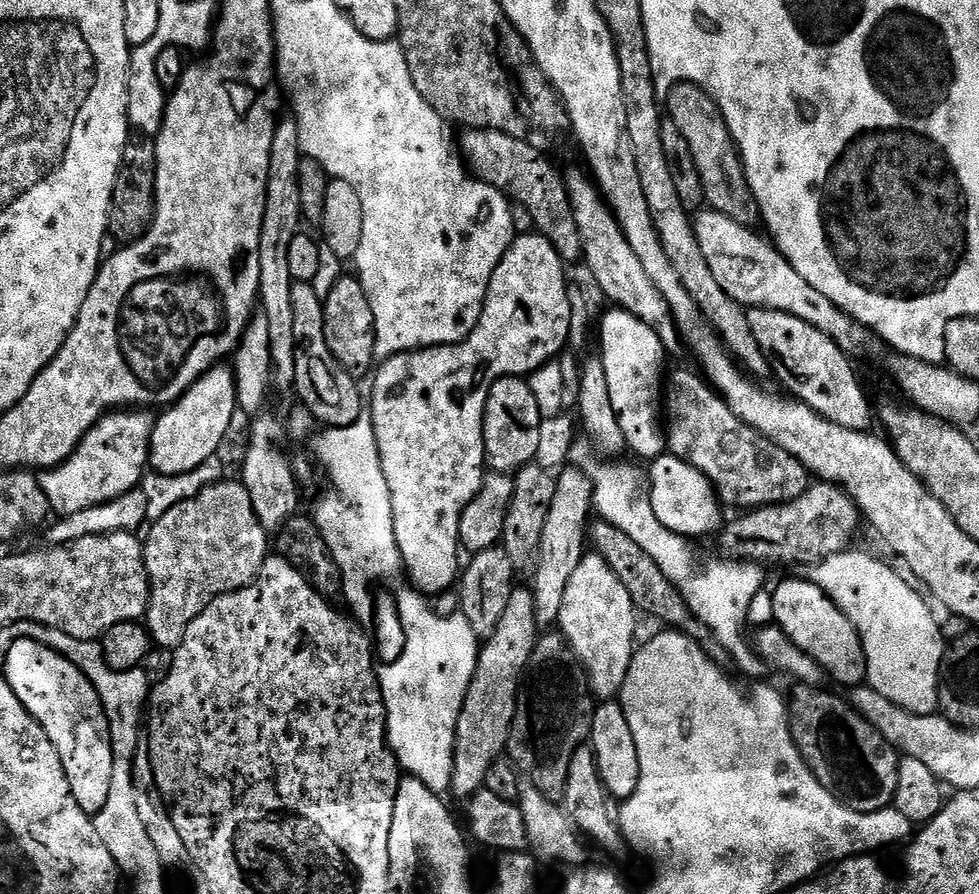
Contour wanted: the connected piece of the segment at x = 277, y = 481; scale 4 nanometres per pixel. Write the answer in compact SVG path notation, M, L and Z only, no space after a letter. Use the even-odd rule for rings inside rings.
M267 410L261 411L252 424L252 441L244 452L244 476L242 482L250 494L250 503L254 506L254 514L258 514L258 522L269 534L275 534L284 527L287 520L299 513L300 488L296 485L296 476L288 456L280 449L279 440L285 439L286 428L276 416ZM257 419L257 420L256 420Z

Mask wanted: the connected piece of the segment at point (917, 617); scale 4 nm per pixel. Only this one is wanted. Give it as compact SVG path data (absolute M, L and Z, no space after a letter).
M856 551L839 552L821 560L811 569L810 579L842 609L846 618L850 618L850 622L858 630L860 641L864 644L868 663L866 680L870 687L878 690L882 698L890 698L890 702L902 706L916 716L933 715L940 703L940 663L944 657L946 639L944 640L931 610L928 609L929 601L924 601L890 565Z

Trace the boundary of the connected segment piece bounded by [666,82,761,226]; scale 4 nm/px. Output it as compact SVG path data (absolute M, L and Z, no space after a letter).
M679 83L666 96L666 112L672 121L682 130L686 142L690 142L690 154L698 162L698 174L702 178L702 190L707 207L714 212L734 218L734 222L756 226L761 223L760 207L748 185L744 158L736 146L736 139L726 126L716 99L696 84Z

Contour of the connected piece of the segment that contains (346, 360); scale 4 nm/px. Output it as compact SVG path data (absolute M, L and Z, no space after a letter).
M344 274L334 283L328 297L324 301L324 333L326 346L330 354L354 378L361 378L373 371L377 363L374 354L376 331L374 330L374 310L370 310L370 298L366 298L366 290L362 290L359 279L352 274Z

